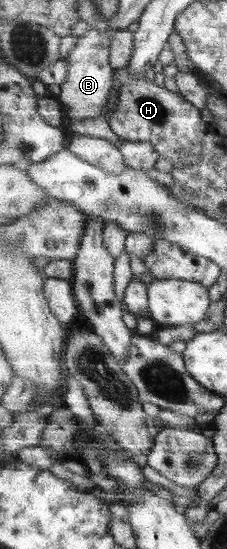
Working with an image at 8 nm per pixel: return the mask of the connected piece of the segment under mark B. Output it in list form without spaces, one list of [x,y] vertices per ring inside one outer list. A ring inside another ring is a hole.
[[[90,26],[90,30],[77,39],[78,41],[66,57],[69,64],[67,81],[60,87],[61,93],[57,96],[63,104],[68,123],[96,118],[105,112],[110,90],[114,88],[114,73],[116,72],[110,64],[112,37]]]

